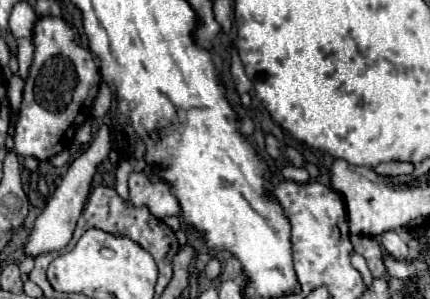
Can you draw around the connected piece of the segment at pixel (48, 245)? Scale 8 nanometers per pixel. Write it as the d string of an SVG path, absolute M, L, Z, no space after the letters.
M101 127L97 131L97 135L93 137L93 141L89 143L89 147L71 163L67 175L63 177L61 185L57 187L57 191L53 193L53 197L49 199L49 203L45 205L45 209L39 213L39 217L35 219L35 225L33 225L33 231L29 233L27 237L27 243L23 245L23 253L27 257L37 257L37 255L43 255L43 253L51 253L51 251L61 251L73 237L73 231L75 231L75 223L83 211L83 205L89 197L89 191L91 191L91 183L93 183L93 175L95 175L95 169L97 165L107 159L111 151L111 129L109 127Z

